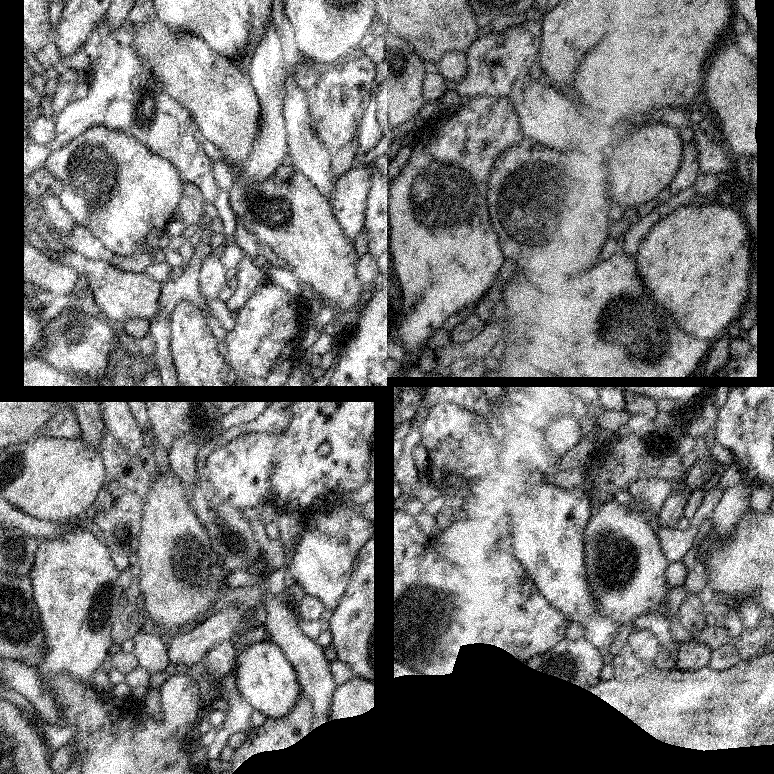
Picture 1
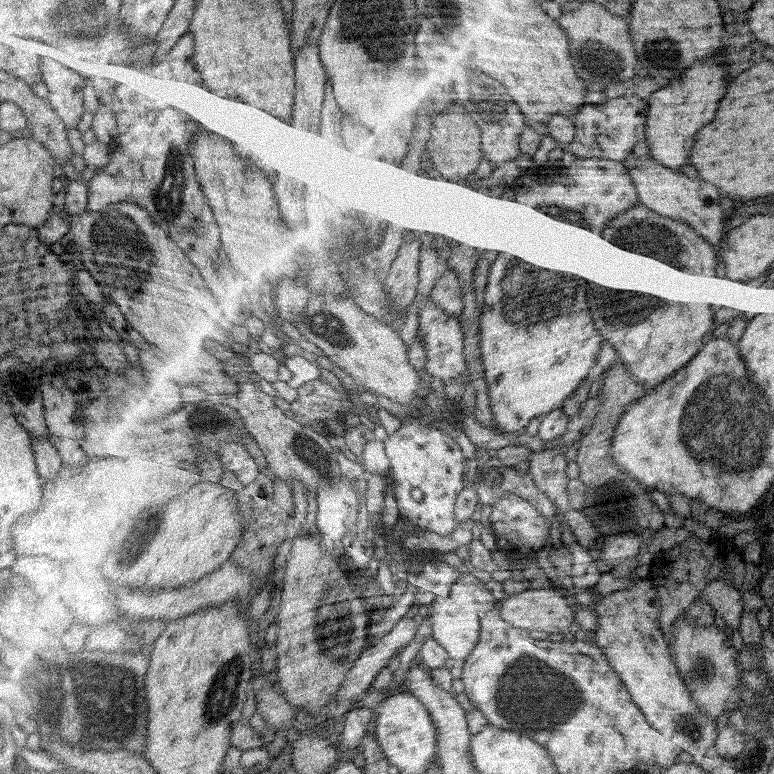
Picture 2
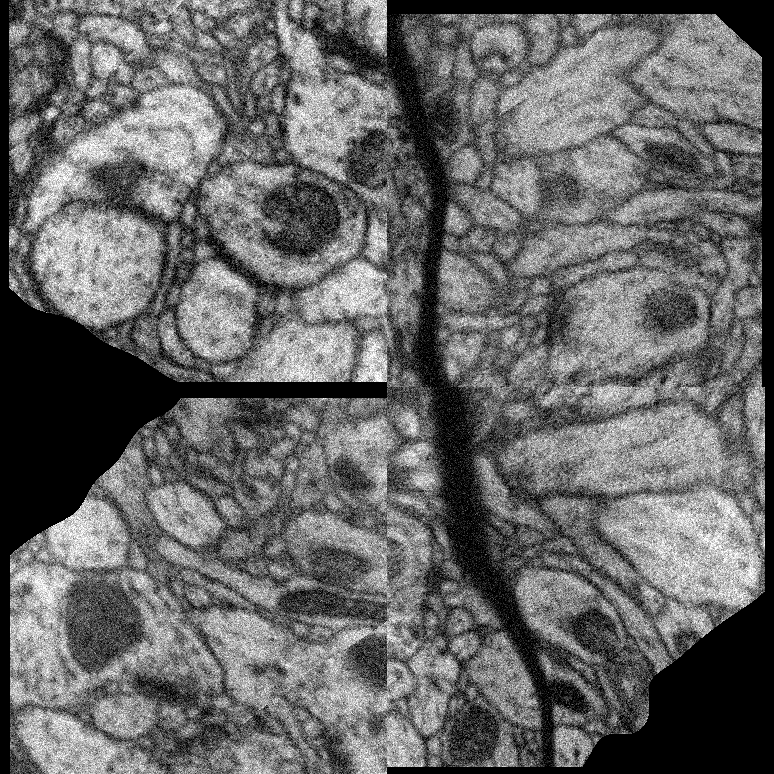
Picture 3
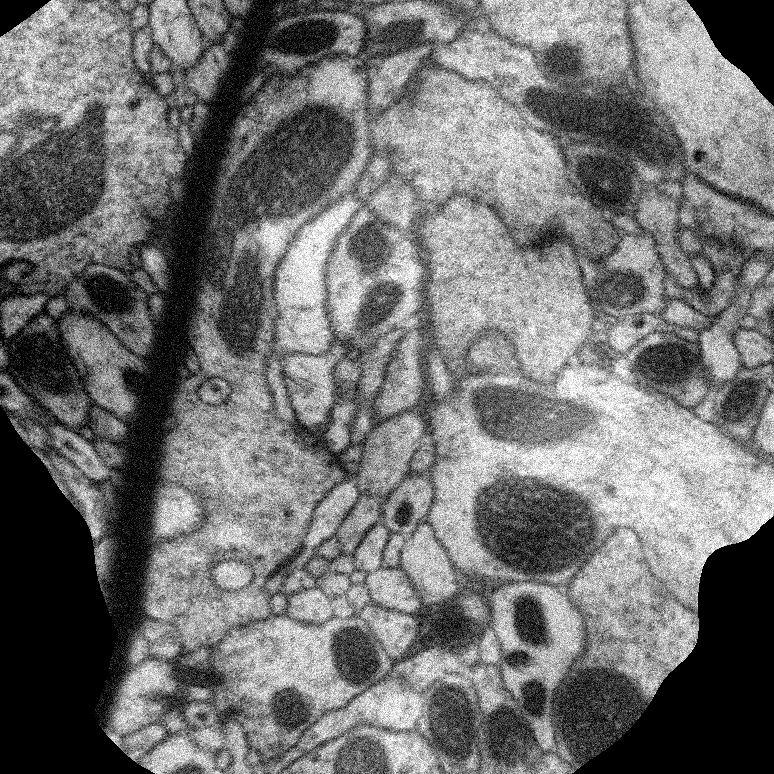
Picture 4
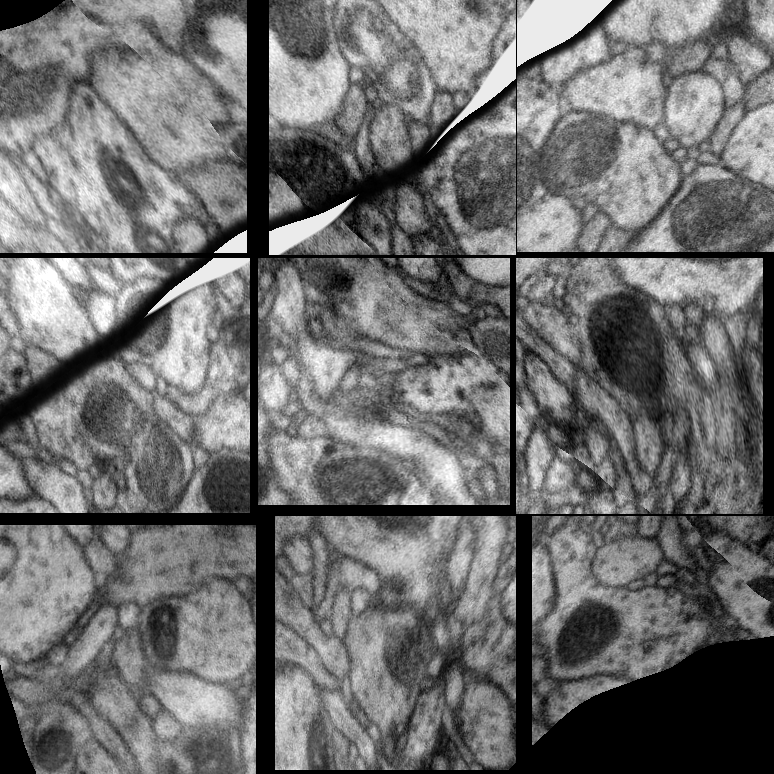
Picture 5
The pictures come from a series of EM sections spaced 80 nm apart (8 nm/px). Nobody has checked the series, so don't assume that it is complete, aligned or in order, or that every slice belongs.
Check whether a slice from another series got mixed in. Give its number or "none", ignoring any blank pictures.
4

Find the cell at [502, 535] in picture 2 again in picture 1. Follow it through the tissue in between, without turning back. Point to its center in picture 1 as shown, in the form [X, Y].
[460, 444]

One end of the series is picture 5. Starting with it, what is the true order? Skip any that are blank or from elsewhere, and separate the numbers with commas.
5, 2, 1, 3

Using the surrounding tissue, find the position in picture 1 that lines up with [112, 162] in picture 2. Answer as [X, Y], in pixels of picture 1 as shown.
[82, 96]

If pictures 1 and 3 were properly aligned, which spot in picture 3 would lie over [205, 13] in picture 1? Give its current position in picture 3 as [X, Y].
[641, 513]

